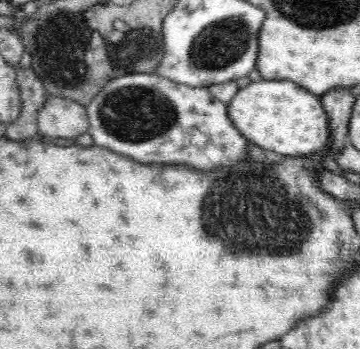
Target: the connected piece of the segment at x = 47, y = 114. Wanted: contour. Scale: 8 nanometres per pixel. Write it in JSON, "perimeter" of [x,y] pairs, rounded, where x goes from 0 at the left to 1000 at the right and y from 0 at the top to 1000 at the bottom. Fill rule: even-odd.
{"perimeter":[[[133,275],[103,332],[108,393],[214,395],[247,372],[242,304],[189,281]]]}

